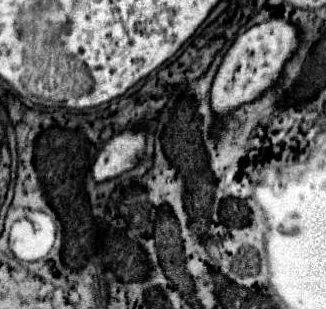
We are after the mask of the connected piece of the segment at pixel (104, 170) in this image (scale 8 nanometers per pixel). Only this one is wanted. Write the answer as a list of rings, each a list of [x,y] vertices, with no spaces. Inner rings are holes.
[[[127,128],[121,134],[113,136],[103,144],[99,150],[91,174],[97,182],[105,182],[109,178],[115,178],[135,166],[135,162],[143,156],[145,148],[145,132]]]

